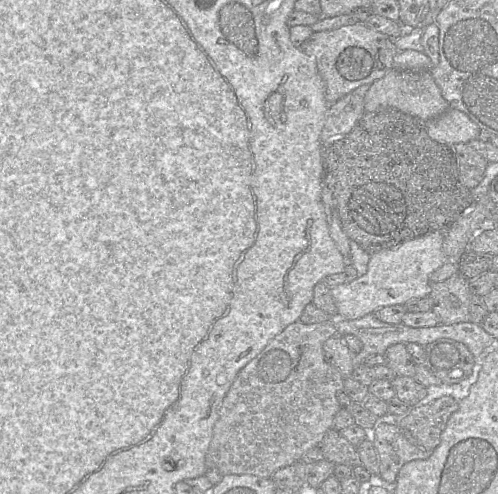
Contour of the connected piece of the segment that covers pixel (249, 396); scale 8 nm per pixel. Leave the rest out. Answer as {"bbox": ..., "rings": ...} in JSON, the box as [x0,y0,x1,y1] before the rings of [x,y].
{"bbox":[208,319,345,478],"rings":[[[333,319],[314,324],[294,322],[239,371],[221,403],[208,450],[223,476],[248,474],[271,478],[276,470],[300,461],[302,455],[317,447],[325,433],[333,428],[334,417],[342,408],[337,395],[343,391],[345,378],[326,361],[323,344],[336,334],[338,331]]]}

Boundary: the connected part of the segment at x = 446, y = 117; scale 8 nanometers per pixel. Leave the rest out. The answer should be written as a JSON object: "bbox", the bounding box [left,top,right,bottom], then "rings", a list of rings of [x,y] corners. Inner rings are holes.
{"bbox":[424,108,481,145],"rings":[[[452,108],[424,125],[428,136],[443,145],[466,144],[477,140],[481,131],[467,114]]]}

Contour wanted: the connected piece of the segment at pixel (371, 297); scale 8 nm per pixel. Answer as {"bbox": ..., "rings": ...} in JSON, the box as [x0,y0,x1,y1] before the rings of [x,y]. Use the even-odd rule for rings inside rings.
{"bbox":[330,231,449,320],"rings":[[[435,231],[371,255],[364,275],[330,288],[337,318],[355,320],[387,306],[405,305],[412,300],[430,297],[430,276],[449,261],[443,251],[443,239],[444,232]]]}

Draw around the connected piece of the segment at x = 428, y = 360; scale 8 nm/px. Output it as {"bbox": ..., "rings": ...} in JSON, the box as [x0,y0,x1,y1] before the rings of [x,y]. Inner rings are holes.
{"bbox":[424,339,475,384],"rings":[[[438,339],[424,346],[424,366],[441,384],[458,384],[473,371],[475,357],[461,342]]]}

